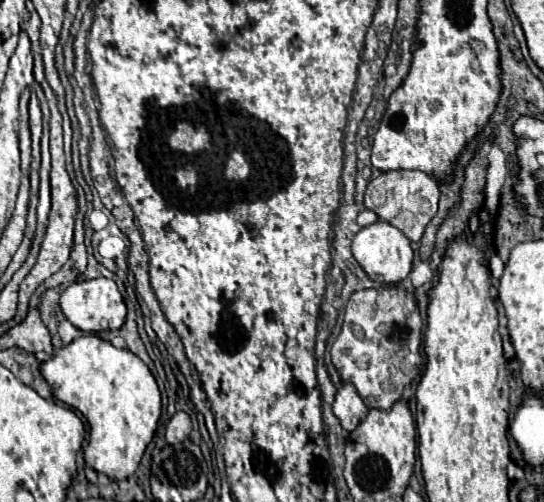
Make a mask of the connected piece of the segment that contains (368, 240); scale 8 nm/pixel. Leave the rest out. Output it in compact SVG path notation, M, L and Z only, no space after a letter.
M378 219L376 223L356 233L356 237L352 239L352 255L360 263L360 267L378 283L398 283L406 279L412 269L412 259L414 259L410 241L404 237L400 229L396 229L392 223L384 219Z

